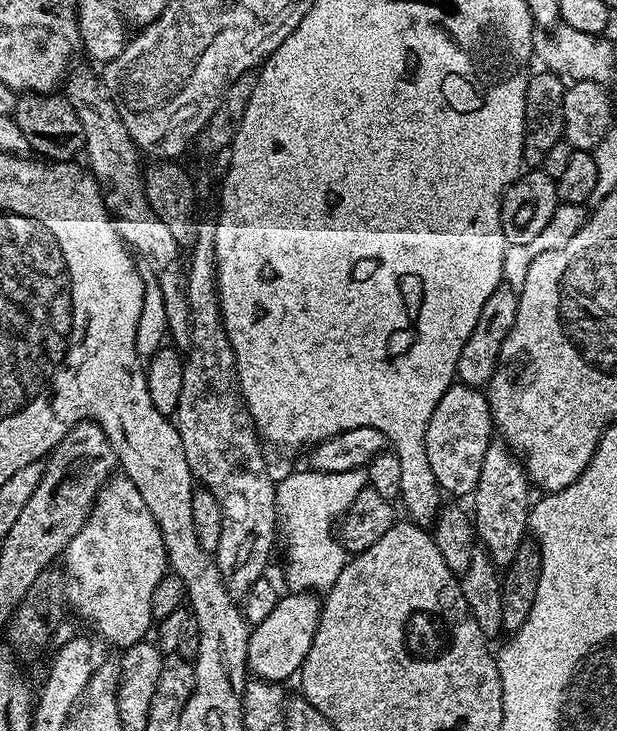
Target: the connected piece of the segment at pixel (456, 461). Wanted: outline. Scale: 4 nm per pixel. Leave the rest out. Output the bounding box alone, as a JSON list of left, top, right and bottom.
[422,382,494,498]

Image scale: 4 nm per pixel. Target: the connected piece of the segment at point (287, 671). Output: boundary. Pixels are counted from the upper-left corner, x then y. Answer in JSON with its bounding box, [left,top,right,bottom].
[248,592,320,682]

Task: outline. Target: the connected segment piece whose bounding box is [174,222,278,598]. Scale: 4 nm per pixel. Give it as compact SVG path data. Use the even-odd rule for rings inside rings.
M201 223L194 238L192 264L187 267L188 301L192 311L192 347L187 349L182 378L182 398L178 406L174 423L182 438L182 450L190 462L193 477L203 487L211 489L222 506L222 538L218 542L214 559L228 593L237 598L244 597L265 575L268 559L276 548L278 540L278 513L276 510L276 484L267 472L268 464L264 461L264 452L260 449L261 437L248 419L244 401L240 399L240 386L236 382L236 355L230 346L230 338L224 329L224 319L220 313L220 295L216 289L216 247L214 246L215 223Z

